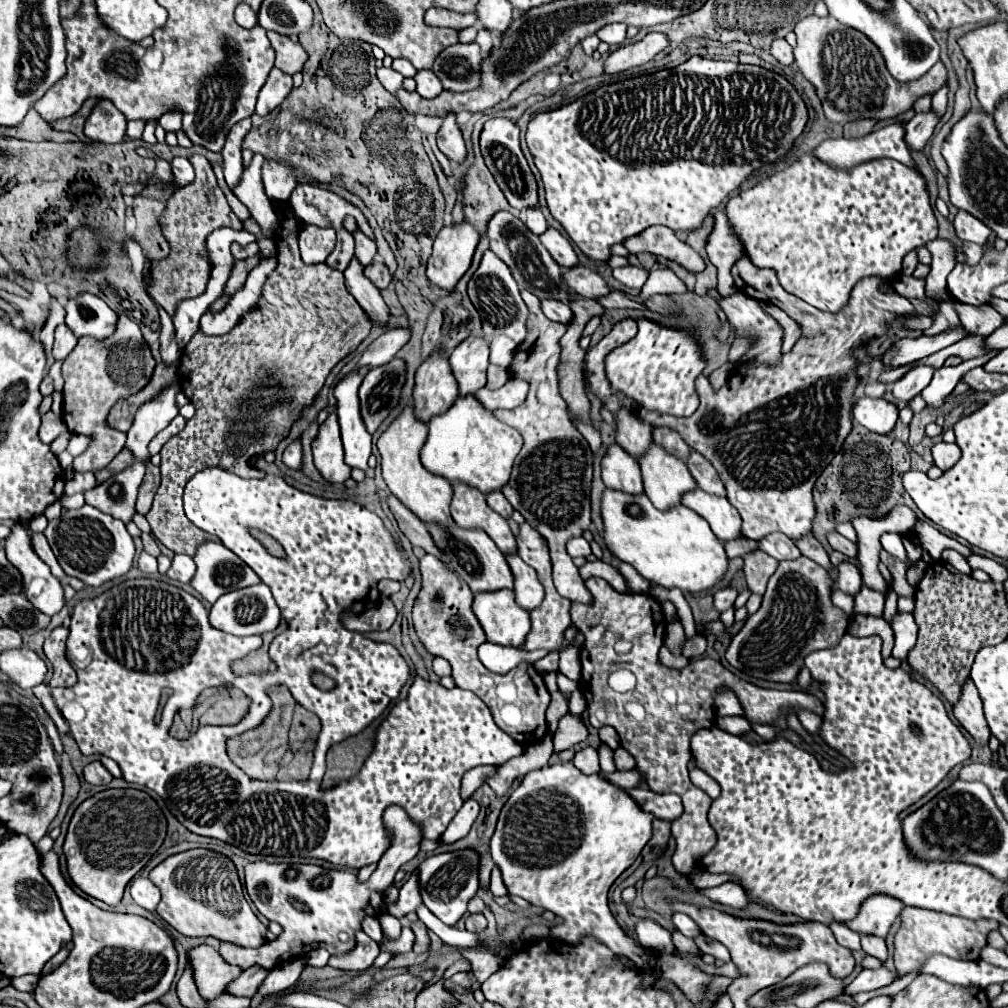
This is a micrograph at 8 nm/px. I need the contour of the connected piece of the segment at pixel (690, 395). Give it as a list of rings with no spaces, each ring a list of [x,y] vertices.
[[[641,318],[637,324],[637,336],[607,356],[605,370],[611,386],[647,410],[665,412],[671,416],[691,416],[699,406],[693,380],[705,366],[695,338],[681,330],[663,328],[645,318]]]

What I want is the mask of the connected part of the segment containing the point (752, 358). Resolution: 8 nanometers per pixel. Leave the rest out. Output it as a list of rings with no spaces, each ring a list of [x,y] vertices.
[[[735,294],[731,298],[723,298],[721,306],[731,326],[737,330],[737,334],[747,332],[755,340],[751,350],[741,358],[741,362],[761,362],[761,364],[779,362],[783,338],[781,326],[769,314],[765,314],[753,298],[745,294]]]

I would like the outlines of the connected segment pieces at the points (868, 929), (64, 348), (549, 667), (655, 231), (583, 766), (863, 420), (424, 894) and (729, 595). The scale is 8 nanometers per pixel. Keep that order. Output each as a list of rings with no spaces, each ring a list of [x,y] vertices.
[[[871,896],[867,902],[861,906],[861,912],[857,918],[847,922],[847,926],[857,932],[857,934],[869,934],[869,936],[879,936],[887,938],[889,928],[893,926],[895,918],[903,910],[903,904],[895,898],[889,896]]]
[[[59,324],[55,328],[55,344],[53,344],[55,360],[65,360],[67,354],[75,348],[75,344],[77,344],[77,338],[73,336],[73,332],[65,324]]]
[[[549,652],[545,658],[541,658],[541,660],[535,664],[535,668],[537,668],[539,672],[555,672],[557,666],[559,666],[559,654],[557,654],[557,652]]]
[[[665,226],[647,228],[641,234],[629,238],[623,244],[627,246],[627,250],[631,254],[651,252],[651,254],[663,256],[665,260],[671,260],[671,262],[679,264],[687,272],[699,272],[699,262],[697,262],[699,260],[699,254],[691,246],[687,246],[685,242],[681,242],[673,234],[673,230],[669,230]]]
[[[585,748],[585,750],[579,750],[573,758],[573,766],[577,770],[581,770],[583,774],[599,774],[601,768],[599,768],[599,758],[597,758],[597,750],[593,748]]]
[[[863,396],[853,404],[853,420],[875,434],[889,434],[899,418],[899,408],[885,398]]]
[[[473,850],[463,852],[445,852],[433,854],[425,858],[417,866],[419,884],[421,884],[421,898],[423,904],[445,924],[455,926],[461,916],[467,912],[467,902],[477,894],[479,888],[479,856]]]
[[[733,584],[717,590],[715,592],[715,608],[717,608],[717,612],[723,612],[723,610],[731,608],[733,602],[735,602],[735,598],[737,598],[737,594],[739,592],[737,592],[737,588]]]

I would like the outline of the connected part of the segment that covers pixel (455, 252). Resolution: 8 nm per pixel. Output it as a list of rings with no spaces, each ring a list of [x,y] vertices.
[[[465,220],[461,224],[443,226],[433,244],[433,254],[427,264],[427,278],[435,286],[451,292],[469,270],[479,238],[479,232]]]

